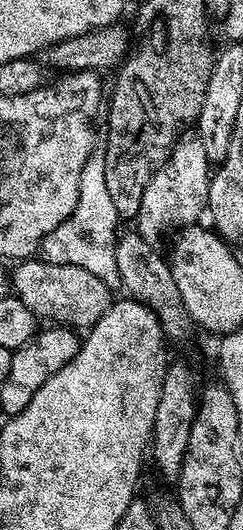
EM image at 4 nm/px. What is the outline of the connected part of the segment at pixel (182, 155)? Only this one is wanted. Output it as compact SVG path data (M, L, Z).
M188 135L176 141L176 147L168 155L168 160L154 174L154 178L150 178L142 194L142 206L136 215L134 228L142 238L146 238L146 242L154 245L159 245L160 239L168 231L171 233L197 223L208 207L210 161L206 150L202 150L200 137Z

